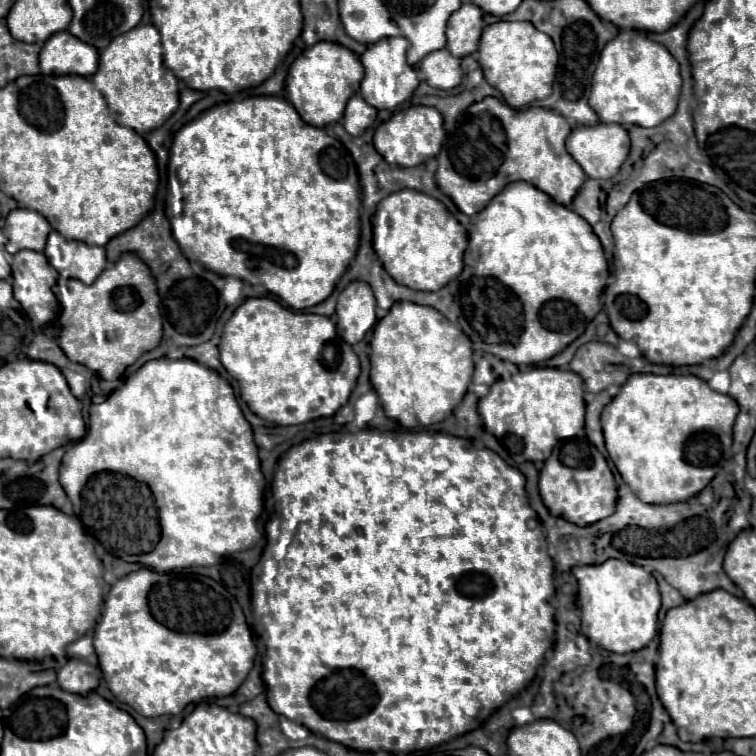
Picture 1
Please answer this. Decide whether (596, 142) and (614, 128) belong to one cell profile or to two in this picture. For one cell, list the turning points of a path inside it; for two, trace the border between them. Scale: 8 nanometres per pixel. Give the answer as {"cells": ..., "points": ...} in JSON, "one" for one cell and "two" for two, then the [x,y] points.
{"cells":"one","points":[[604,132]]}

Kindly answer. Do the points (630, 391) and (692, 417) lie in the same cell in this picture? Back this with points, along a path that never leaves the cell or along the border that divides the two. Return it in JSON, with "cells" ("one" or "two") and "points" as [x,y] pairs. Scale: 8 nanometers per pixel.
{"cells":"one","points":[[660,398],[670,396]]}

